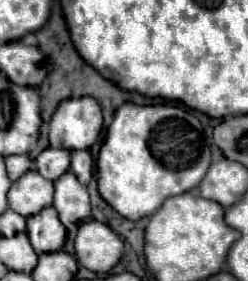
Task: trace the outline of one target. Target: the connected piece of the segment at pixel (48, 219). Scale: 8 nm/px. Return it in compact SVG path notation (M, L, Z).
M48 206L40 214L28 218L28 238L36 250L36 254L44 252L56 252L62 250L64 238L66 238L66 228L58 220L56 208Z

